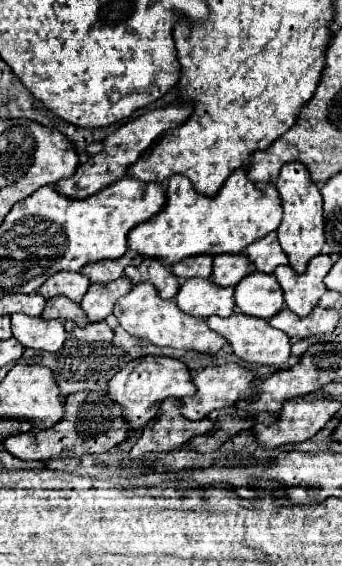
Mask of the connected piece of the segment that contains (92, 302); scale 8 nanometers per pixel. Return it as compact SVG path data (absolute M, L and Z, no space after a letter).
M121 276L115 282L109 284L91 284L87 294L81 300L81 308L87 314L89 322L101 322L105 320L109 314L113 314L113 306L115 302L129 294L133 288L133 282L127 280L125 276Z

